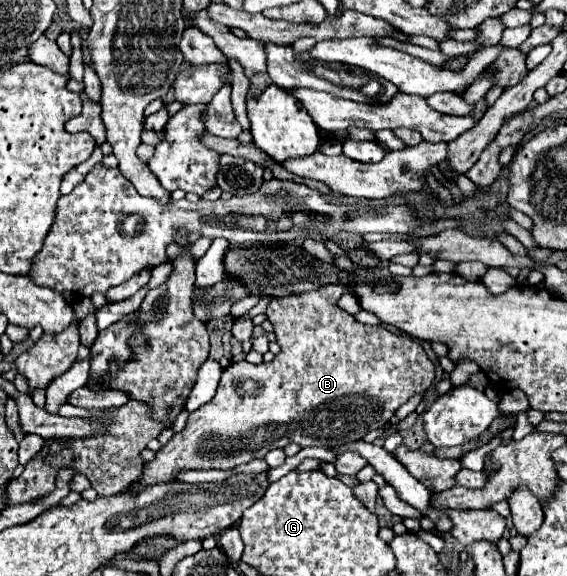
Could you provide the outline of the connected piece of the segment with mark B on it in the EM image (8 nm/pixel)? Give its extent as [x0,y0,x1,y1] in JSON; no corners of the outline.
[126,283,434,495]

